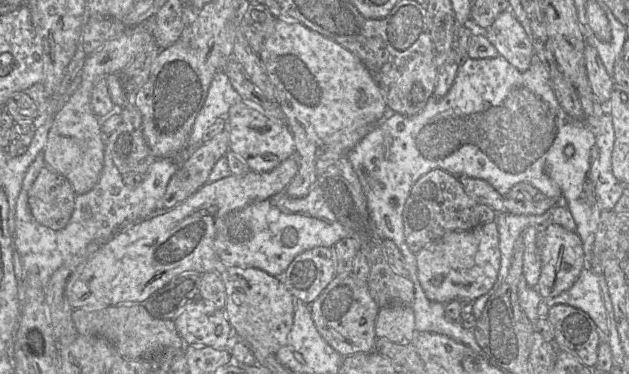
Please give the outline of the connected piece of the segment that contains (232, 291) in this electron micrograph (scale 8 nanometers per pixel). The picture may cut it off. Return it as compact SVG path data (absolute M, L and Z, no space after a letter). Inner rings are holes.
M216 254L214 257L214 273L220 276L226 290L226 306L224 313L228 318L236 338L244 341L250 349L265 348L275 354L287 341L292 328L295 298L286 289L279 278L258 268L243 268L224 263Z

